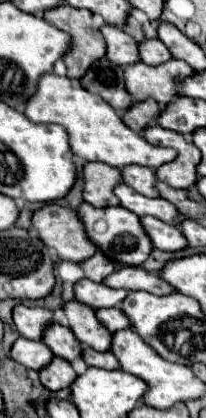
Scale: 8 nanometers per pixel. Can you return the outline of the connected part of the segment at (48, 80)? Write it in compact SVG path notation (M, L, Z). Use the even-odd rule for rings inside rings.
M52 72L42 74L36 92L26 100L26 118L32 122L54 122L66 128L70 148L76 156L86 162L104 162L114 168L124 168L128 164L140 164L148 168L158 168L172 158L176 158L176 150L152 146L138 132L130 130L118 116L118 112L108 106L100 96L86 92L82 86L74 84L68 76L56 76Z

